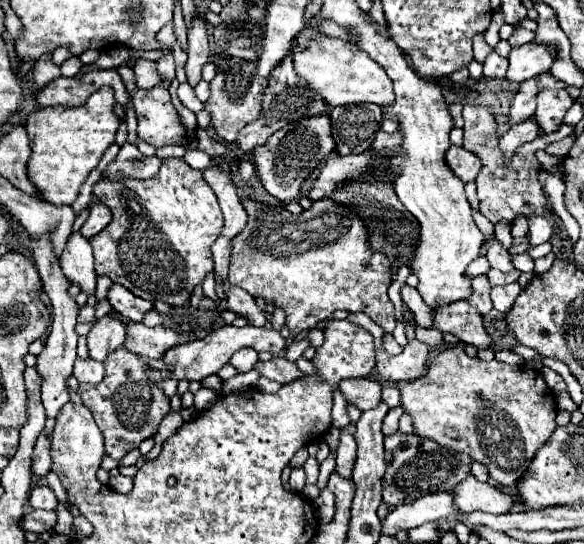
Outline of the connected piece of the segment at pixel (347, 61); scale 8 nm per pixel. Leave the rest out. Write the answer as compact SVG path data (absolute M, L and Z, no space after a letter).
M304 27L294 39L290 47L290 55L294 59L294 71L298 77L302 77L310 91L320 95L320 99L332 109L336 105L352 105L352 103L376 103L384 105L394 99L392 81L382 71L380 65L376 65L368 53L360 51L358 47L352 47L344 39L328 37L314 27Z

